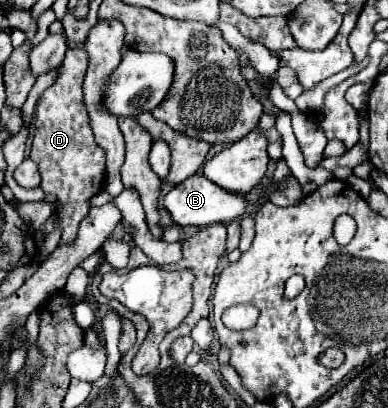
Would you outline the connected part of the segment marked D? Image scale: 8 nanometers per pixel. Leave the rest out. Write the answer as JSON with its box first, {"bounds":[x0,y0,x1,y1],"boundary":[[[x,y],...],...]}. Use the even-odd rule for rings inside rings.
{"bounds":[31,49,105,245],"boundary":[[[67,49],[57,81],[41,95],[35,109],[35,139],[31,147],[31,159],[39,165],[41,189],[45,193],[57,195],[57,201],[61,203],[61,209],[57,211],[63,227],[61,245],[75,241],[79,223],[87,217],[89,211],[87,199],[103,191],[105,177],[105,153],[93,139],[89,113],[83,101],[85,65],[85,49]]]}

